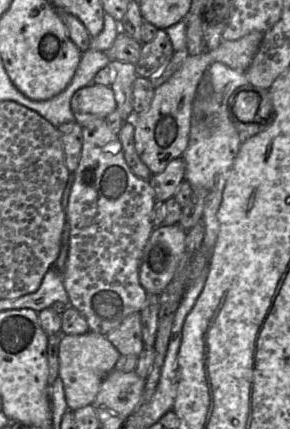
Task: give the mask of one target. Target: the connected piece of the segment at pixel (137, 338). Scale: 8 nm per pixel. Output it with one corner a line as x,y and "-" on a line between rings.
140,312
128,315
106,337
121,355
139,356
144,349

